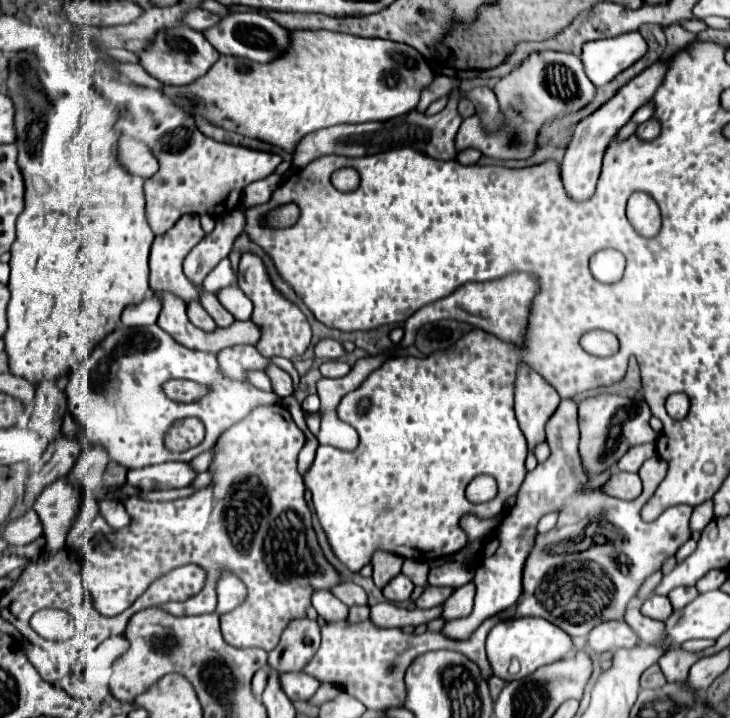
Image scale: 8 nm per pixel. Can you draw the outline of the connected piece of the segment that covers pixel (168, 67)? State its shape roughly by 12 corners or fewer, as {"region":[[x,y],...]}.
{"region":[[184,24],[140,56],[162,84],[186,86],[220,54]]}

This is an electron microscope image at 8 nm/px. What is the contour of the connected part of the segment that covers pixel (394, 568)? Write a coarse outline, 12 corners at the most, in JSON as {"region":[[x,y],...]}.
{"region":[[376,550],[372,554],[372,580],[384,588],[402,570],[402,558]]}

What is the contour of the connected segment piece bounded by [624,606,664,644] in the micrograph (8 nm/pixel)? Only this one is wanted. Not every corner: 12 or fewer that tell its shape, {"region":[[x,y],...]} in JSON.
{"region":[[630,606],[624,622],[642,642],[656,644],[664,636],[664,624]]}

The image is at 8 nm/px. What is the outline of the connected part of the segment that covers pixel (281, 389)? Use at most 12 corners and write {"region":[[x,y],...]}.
{"region":[[270,366],[272,388],[280,398],[294,394],[294,382],[278,366]]}

